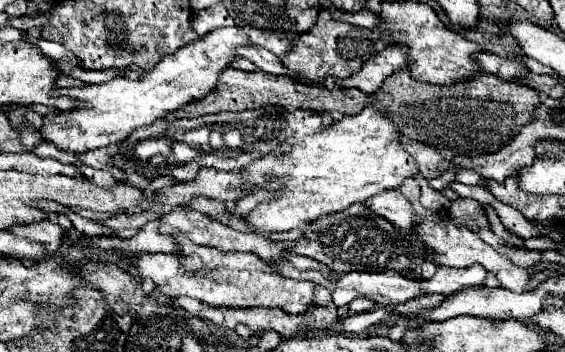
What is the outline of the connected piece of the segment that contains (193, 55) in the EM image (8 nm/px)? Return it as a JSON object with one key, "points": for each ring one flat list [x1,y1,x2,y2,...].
{"points":[[237,25,221,27,193,43,187,43,173,55,165,55,153,67,153,71,147,71,137,81,117,77,99,85,57,89,57,95,69,95,77,101,87,103,87,107,75,107,59,115,43,117,41,135,47,141,55,143,59,149,73,153,87,153,111,143,123,143,135,129,147,127,159,117,173,115,181,107,209,95,209,91,217,87,221,71,231,67,231,63,235,61,237,47,253,47,249,35,245,35,245,31,241,31,241,27]]}

